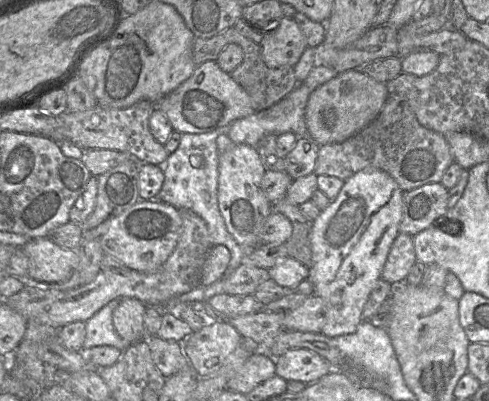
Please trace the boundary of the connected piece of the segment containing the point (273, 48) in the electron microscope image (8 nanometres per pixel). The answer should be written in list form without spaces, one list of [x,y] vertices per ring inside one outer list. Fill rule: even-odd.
[[[284,16],[276,29],[264,34],[260,46],[265,64],[279,68],[294,67],[308,45],[294,18]]]

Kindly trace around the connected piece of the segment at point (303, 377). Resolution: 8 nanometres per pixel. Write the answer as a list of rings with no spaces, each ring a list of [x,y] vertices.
[[[290,349],[275,358],[276,375],[286,381],[311,384],[333,369],[319,354],[308,349]]]

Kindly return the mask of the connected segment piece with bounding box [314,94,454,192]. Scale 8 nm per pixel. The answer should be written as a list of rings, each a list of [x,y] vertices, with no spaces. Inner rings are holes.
[[[389,94],[378,116],[359,133],[341,143],[320,146],[314,172],[316,175],[333,176],[346,181],[361,170],[377,168],[390,174],[401,190],[408,192],[425,184],[440,182],[453,162],[445,136],[422,126],[404,98]]]

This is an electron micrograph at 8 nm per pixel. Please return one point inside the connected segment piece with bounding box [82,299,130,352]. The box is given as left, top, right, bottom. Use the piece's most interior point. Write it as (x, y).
(100, 331)

